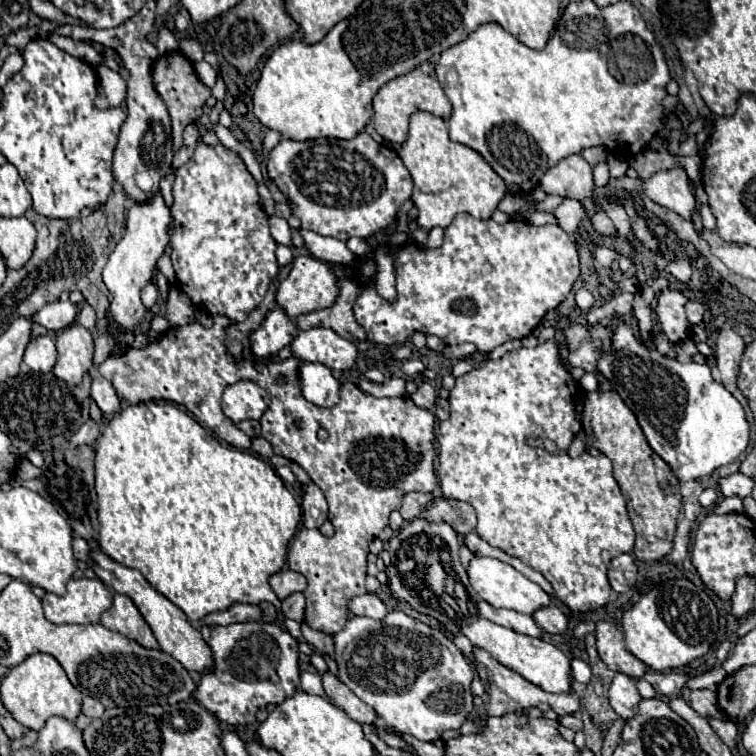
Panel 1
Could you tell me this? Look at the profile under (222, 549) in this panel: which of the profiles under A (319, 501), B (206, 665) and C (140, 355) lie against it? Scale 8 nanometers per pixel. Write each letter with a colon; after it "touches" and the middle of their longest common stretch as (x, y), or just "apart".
A: touches (301, 512)
B: touches (148, 582)
C: touches (215, 435)

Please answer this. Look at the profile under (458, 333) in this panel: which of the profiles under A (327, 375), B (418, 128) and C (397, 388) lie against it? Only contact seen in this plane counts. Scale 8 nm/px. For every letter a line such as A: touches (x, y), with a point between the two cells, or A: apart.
A: apart
B: touches (470, 214)
C: apart

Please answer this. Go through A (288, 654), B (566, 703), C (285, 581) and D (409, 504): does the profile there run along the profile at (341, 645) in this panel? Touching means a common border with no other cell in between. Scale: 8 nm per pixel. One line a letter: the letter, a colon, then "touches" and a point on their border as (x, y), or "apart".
A: apart
B: touches (471, 663)
C: apart
D: apart

